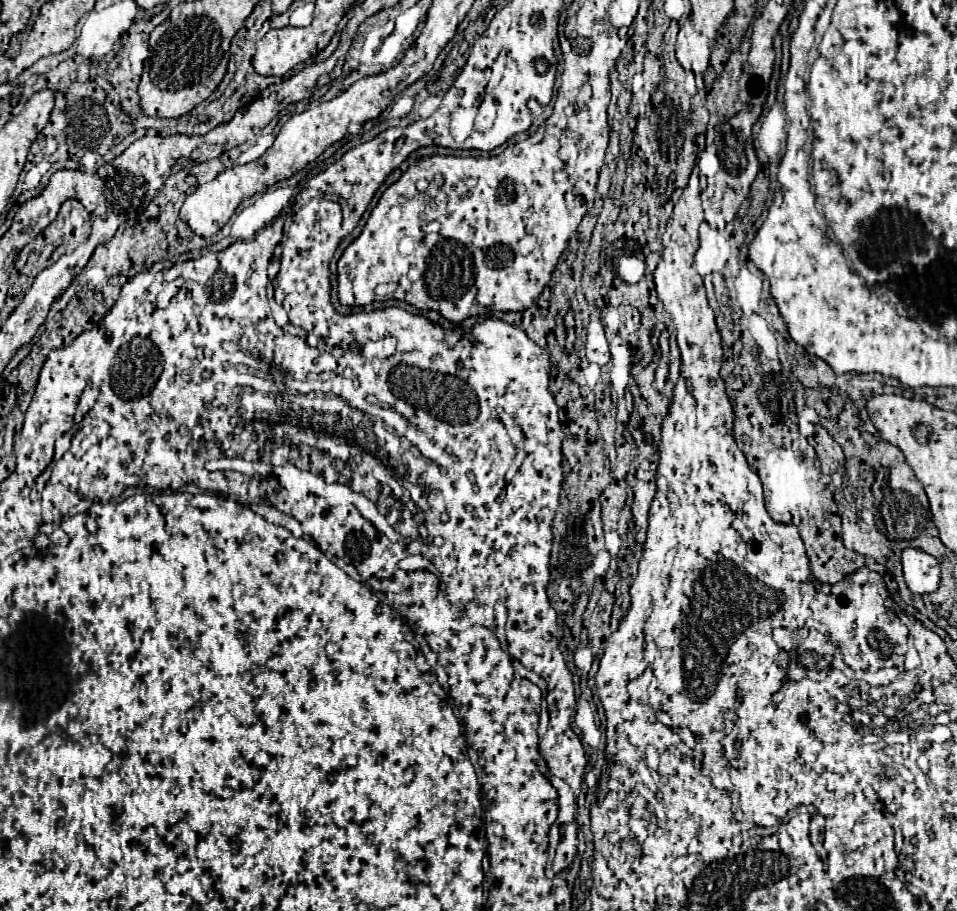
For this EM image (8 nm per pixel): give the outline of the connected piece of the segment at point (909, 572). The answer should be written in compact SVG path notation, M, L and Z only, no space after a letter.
M907 548L901 560L903 560L905 582L911 592L931 594L939 588L941 568L939 568L939 562L931 554L917 548Z

